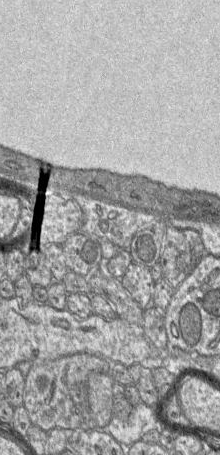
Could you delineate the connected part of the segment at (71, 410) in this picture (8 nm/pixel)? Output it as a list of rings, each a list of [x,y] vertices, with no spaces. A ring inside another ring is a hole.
[[[77,353],[61,357],[50,362],[33,362],[28,374],[25,376],[25,388],[23,396],[23,407],[33,425],[45,432],[60,428],[64,430],[93,430],[97,429],[97,423],[93,418],[88,397],[87,380],[93,373],[108,373],[110,361],[91,354]]]

